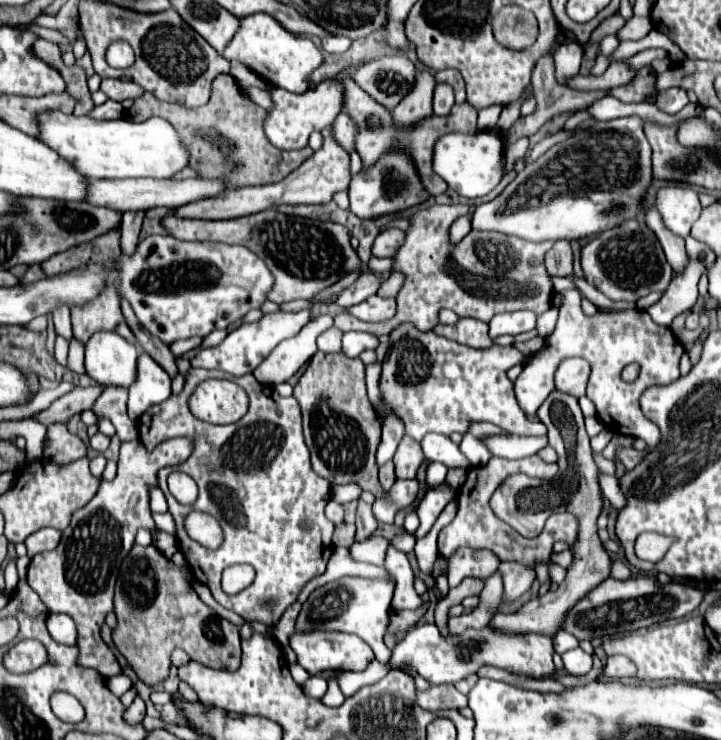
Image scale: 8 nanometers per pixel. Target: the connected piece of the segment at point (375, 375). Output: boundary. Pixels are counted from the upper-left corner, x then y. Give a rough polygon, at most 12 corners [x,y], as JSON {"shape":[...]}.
{"shape":[[379,362],[367,366],[367,392],[379,404]]}

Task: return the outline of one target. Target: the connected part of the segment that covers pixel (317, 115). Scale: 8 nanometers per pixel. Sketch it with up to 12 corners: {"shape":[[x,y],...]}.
{"shape":[[341,78],[303,94],[271,88],[265,136],[299,150],[343,112]]}

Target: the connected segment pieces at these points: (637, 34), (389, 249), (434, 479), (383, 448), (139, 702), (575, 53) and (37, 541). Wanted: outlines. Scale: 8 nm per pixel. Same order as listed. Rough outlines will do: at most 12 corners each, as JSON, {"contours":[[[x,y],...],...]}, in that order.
{"contours":[[[633,14],[619,30],[621,40],[641,40],[653,28],[649,16]],[[399,228],[381,232],[373,244],[373,256],[393,256],[405,242]],[[441,462],[427,466],[427,484],[441,484],[445,480],[447,466]],[[389,418],[383,426],[377,464],[389,462],[403,438],[403,424]],[[141,696],[125,710],[125,720],[131,724],[145,718],[145,706]],[[577,42],[561,44],[555,66],[561,78],[579,72],[583,50]],[[57,528],[37,530],[25,542],[29,558],[55,550]]]}

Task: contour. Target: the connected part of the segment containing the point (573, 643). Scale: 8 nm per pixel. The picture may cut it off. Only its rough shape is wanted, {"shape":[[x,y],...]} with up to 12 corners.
{"shape":[[561,630],[553,636],[557,654],[579,646],[579,640]]}

